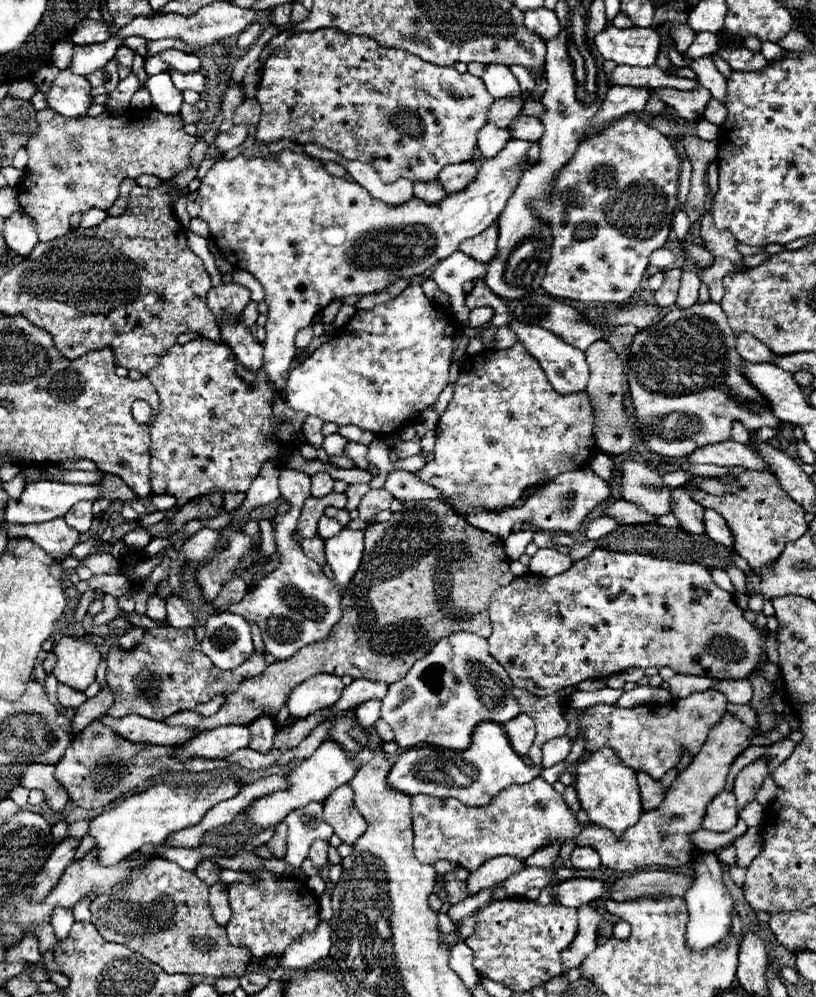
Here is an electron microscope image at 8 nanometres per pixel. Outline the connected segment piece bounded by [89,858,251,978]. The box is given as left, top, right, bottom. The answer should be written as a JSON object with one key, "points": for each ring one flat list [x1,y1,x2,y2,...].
{"points":[[153,858,135,872,131,872,127,886,113,888,111,894,99,894,89,910,91,910,91,924,99,930,99,934,117,944,125,944,133,952,139,952,141,956,149,958,157,966,161,966,167,974,203,974,209,978,221,978,221,976,241,976,245,974,251,956,247,948,235,948,229,944,225,936,225,928,217,926,211,908,207,904,209,886,201,882,195,872,187,872,179,868,175,862]]}

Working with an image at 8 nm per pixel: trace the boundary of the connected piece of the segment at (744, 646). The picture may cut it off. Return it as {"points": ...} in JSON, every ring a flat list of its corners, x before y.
{"points":[[595,548,589,558,575,562,569,570,565,570,563,574,557,574,553,578,545,578,545,576,537,576,537,574,525,574,525,576,515,578,511,584,499,588,493,594,489,612,491,612,491,626,493,626,493,634,487,640,489,654,507,670,507,674,511,676,511,680,517,688,523,688,535,696,549,696,563,688,577,686,581,680,607,678,611,674,619,674,619,672,625,672,635,666,637,668,669,666,677,674,693,674,693,676,747,678,755,670,761,654,765,654,765,642,767,642,767,630,759,630,743,618,743,610,735,604,735,600,731,598,729,592,721,590,713,582,707,568,701,568,699,564,661,560,661,558,653,558,653,556,645,556,645,554,623,554,623,552,611,552,611,550,601,550,601,548]]}

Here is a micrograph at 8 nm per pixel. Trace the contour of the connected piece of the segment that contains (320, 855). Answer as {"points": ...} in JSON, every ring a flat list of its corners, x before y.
{"points":[[315,840,311,844,311,850,309,850,309,858,311,862,317,866,317,868,323,868,329,860,327,860,327,842,325,840]]}

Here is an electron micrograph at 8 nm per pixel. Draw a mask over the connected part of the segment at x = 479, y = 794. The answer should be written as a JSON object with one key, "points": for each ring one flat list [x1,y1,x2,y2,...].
{"points":[[481,722,473,730,471,744,467,750,453,752,441,748,411,748,403,752,387,780,389,786,401,790,405,794,427,794,435,798,457,798,467,806,485,806,489,804,501,790,513,784,527,784,541,774,539,766,527,764,519,754,513,752,509,738,501,724]]}

